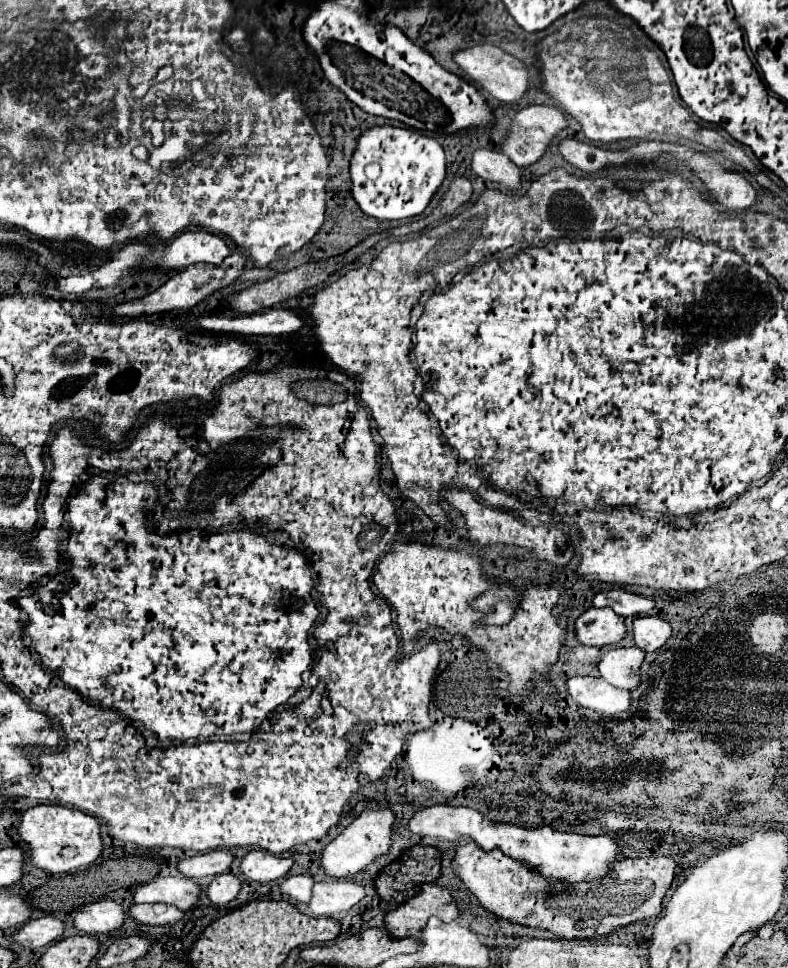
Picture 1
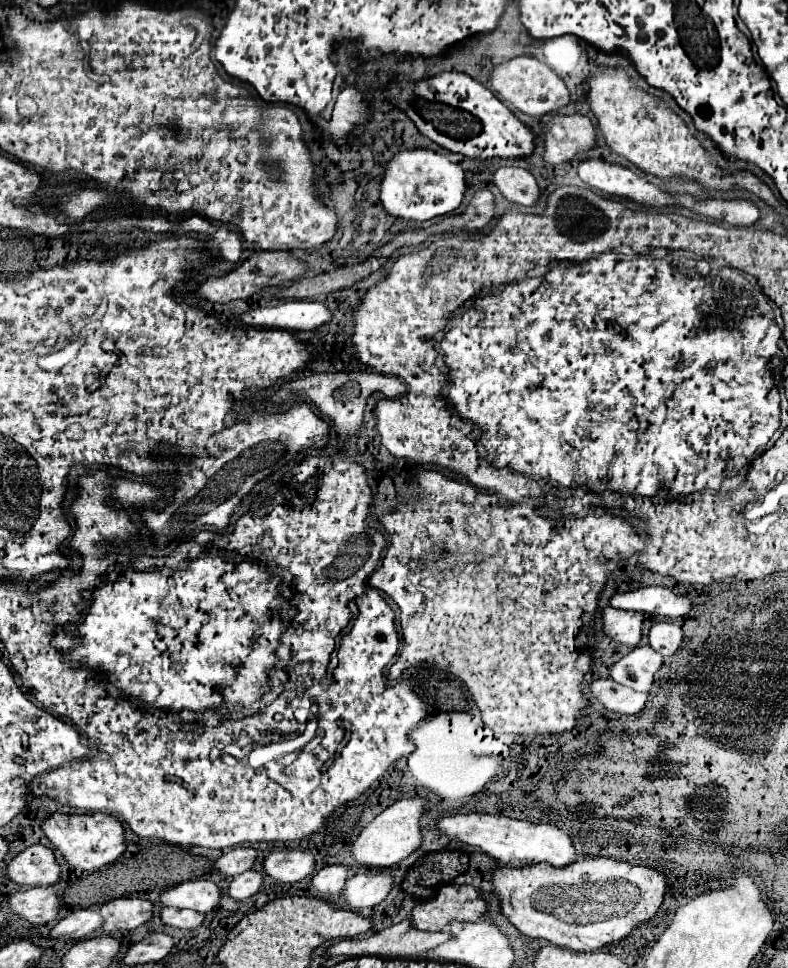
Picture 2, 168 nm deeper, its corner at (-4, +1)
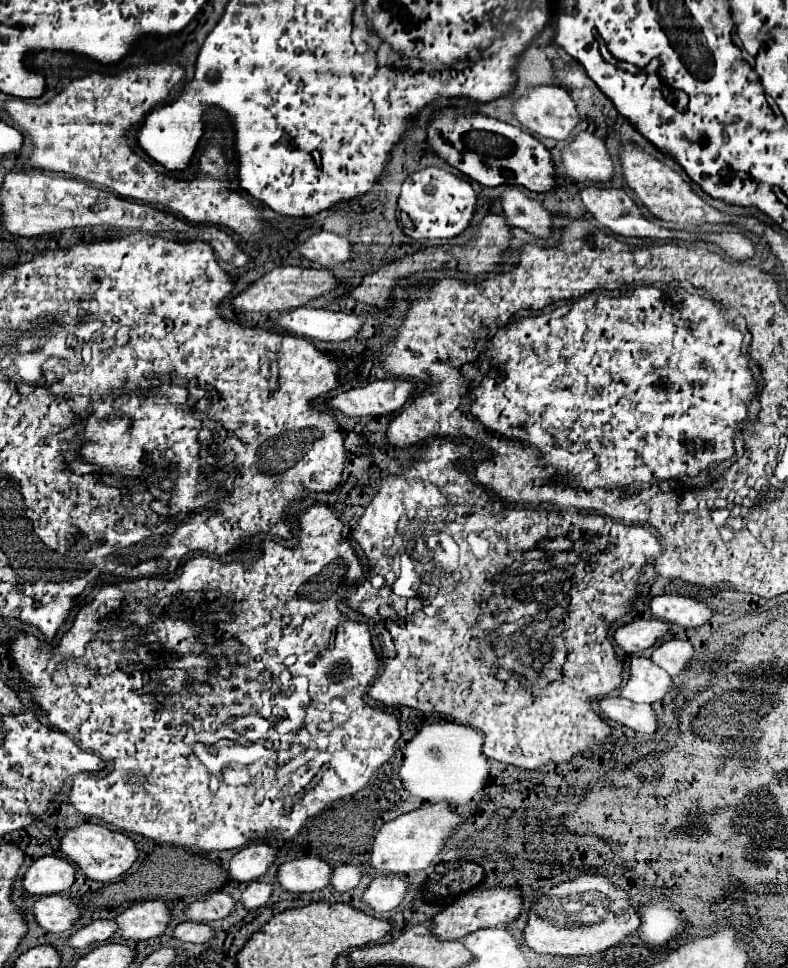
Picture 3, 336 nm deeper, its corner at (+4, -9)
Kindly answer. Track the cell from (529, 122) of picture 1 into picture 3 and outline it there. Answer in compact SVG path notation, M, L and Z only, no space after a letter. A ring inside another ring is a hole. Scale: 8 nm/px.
M579 132L563 150L561 162L569 178L577 182L607 182L613 176L613 162L601 138Z

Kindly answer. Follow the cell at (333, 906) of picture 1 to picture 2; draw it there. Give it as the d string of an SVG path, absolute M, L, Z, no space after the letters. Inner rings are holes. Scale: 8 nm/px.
M387 872L351 876L343 890L347 908L351 908L351 910L373 908L389 896L391 886L393 886L393 878Z

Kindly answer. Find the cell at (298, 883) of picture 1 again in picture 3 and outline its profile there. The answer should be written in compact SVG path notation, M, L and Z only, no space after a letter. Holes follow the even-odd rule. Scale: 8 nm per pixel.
M341 864L335 866L335 870L331 872L331 886L335 892L349 892L351 888L355 888L359 884L363 876L363 868L359 866L349 866L349 864Z

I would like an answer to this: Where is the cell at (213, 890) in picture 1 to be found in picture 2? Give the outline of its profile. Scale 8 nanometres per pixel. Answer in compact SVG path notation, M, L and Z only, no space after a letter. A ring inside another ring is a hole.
M247 870L233 878L227 894L237 900L245 900L245 898L255 896L261 890L261 886L263 886L263 874L255 870Z

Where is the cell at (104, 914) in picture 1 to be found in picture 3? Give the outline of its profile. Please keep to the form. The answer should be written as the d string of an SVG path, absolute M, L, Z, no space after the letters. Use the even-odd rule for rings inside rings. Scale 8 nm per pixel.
M145 900L129 906L115 918L117 932L121 938L147 940L161 936L169 924L171 912L161 900Z

